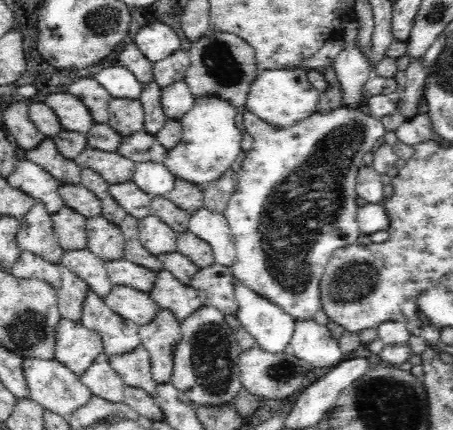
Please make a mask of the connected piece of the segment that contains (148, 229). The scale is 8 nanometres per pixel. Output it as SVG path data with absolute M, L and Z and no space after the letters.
M149 215L139 219L138 231L143 247L148 249L149 253L158 256L176 251L178 234L158 216Z

